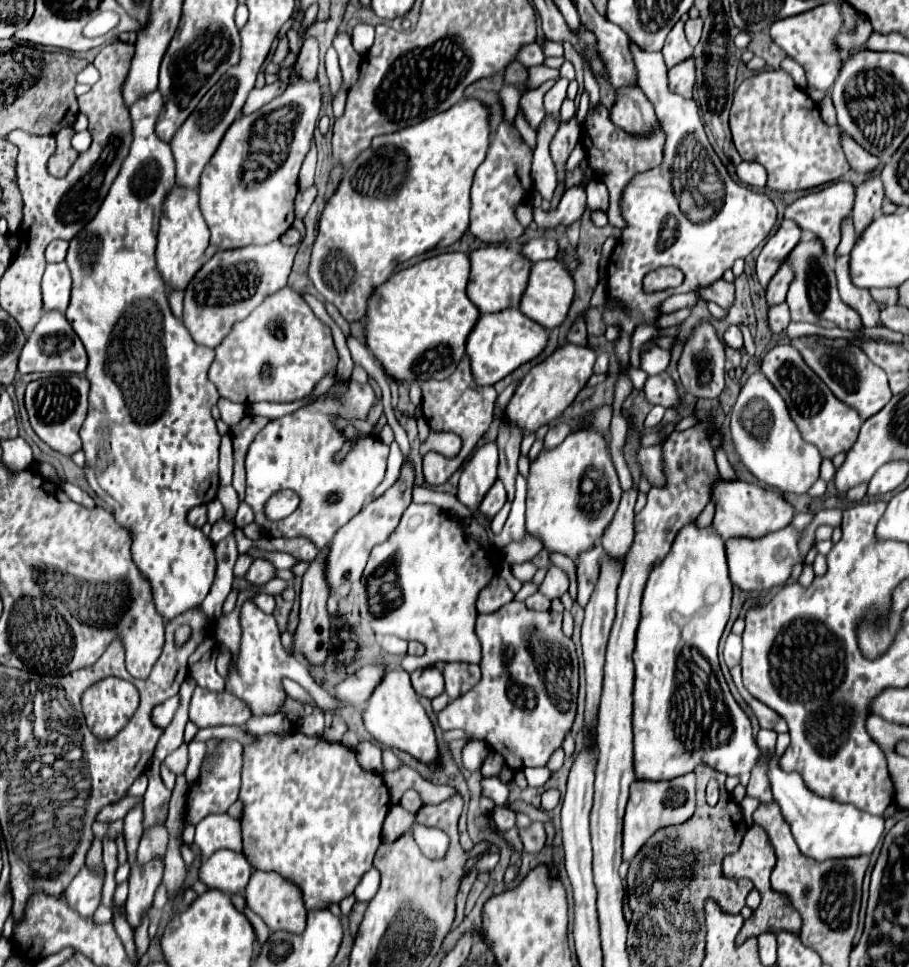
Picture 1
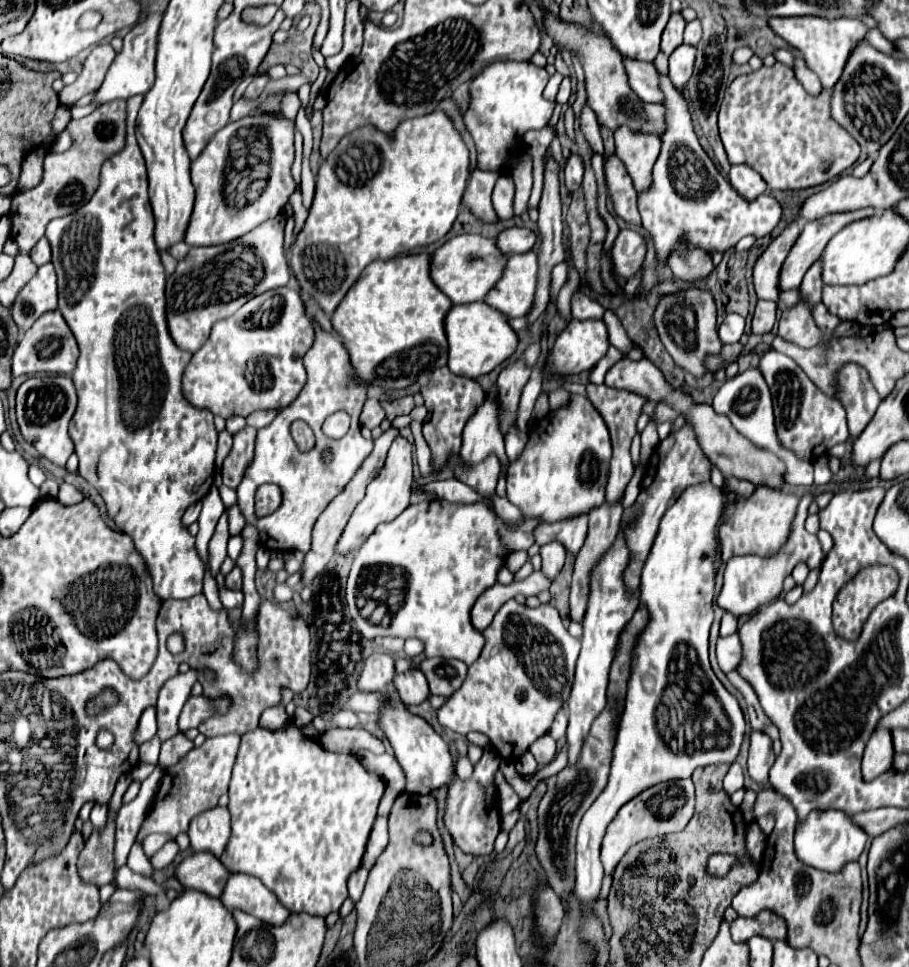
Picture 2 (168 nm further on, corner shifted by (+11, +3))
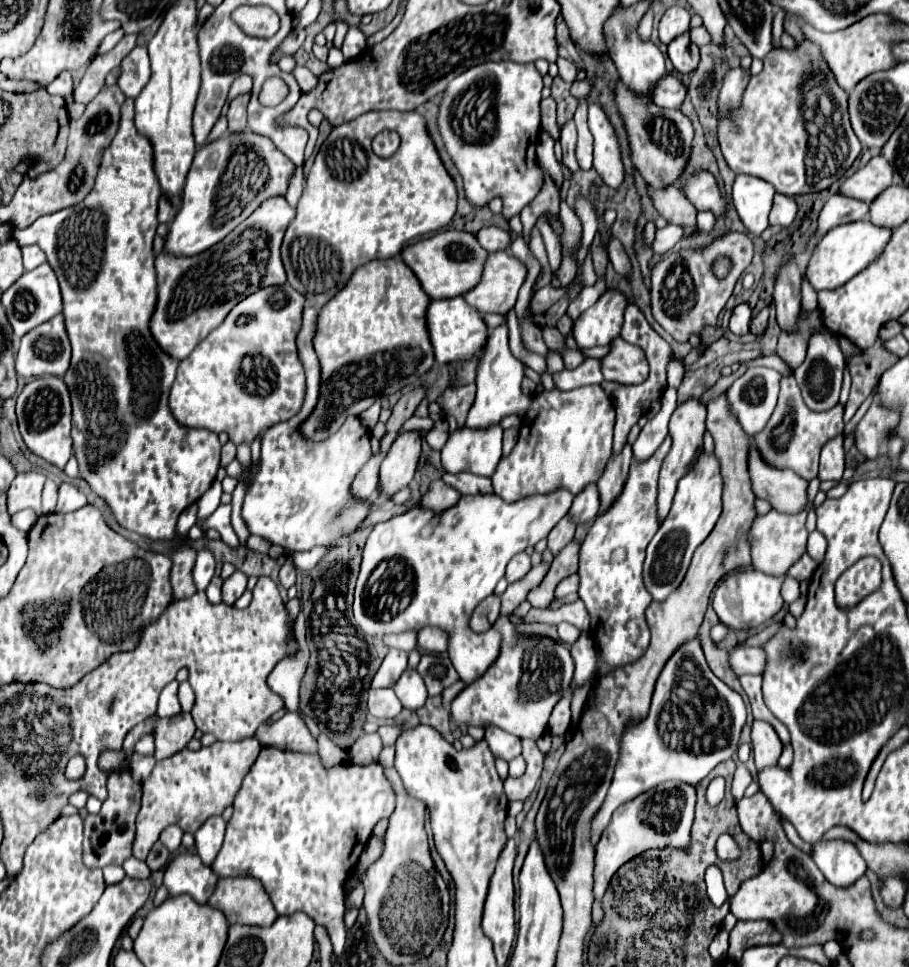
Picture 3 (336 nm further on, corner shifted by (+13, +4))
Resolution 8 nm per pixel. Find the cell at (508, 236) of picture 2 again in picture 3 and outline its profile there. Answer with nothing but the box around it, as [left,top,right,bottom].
[476,227,510,253]

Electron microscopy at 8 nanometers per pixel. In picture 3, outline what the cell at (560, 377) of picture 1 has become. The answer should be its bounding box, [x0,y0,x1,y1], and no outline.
[574,289,628,349]

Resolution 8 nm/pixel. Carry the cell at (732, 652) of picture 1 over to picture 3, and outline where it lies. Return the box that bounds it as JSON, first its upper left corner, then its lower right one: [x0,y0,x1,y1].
[730,645,766,675]

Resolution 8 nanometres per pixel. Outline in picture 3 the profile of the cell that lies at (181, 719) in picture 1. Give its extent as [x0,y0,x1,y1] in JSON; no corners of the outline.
[158,681,180,717]

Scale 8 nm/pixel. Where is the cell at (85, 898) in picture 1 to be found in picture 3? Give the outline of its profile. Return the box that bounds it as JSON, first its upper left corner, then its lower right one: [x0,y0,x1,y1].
[84,769,142,869]

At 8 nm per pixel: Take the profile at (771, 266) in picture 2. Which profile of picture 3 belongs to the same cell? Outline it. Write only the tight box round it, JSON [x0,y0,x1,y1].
[774,261,802,331]

